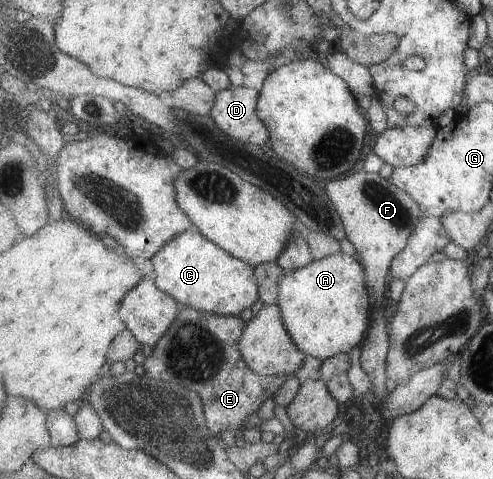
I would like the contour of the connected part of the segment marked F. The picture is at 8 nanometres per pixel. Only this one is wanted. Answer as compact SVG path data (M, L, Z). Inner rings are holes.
M358 170L358 174L346 180L334 180L328 186L330 200L342 218L347 239L354 245L357 257L364 266L368 292L372 292L372 327L361 346L361 364L368 376L372 376L372 392L376 401L386 398L386 364L390 349L389 302L387 284L390 280L392 262L408 247L410 236L422 218L418 202L406 192L382 178L378 173Z

